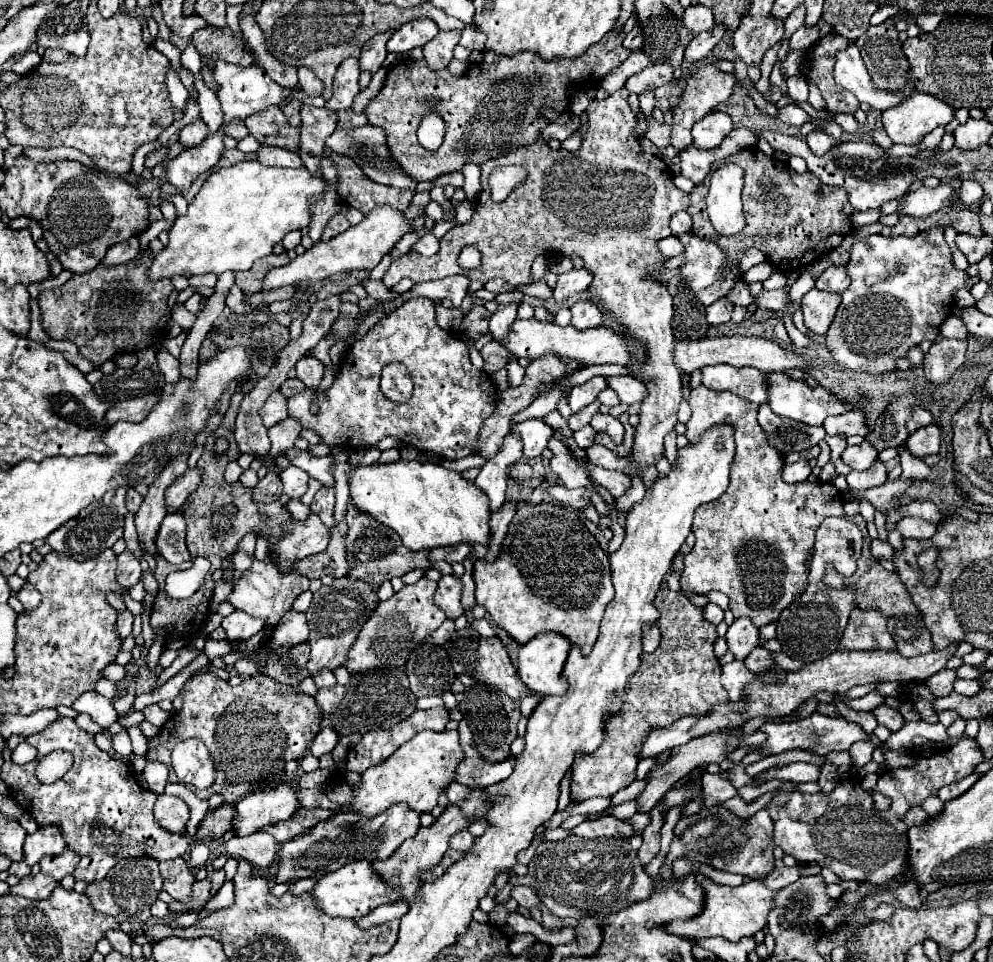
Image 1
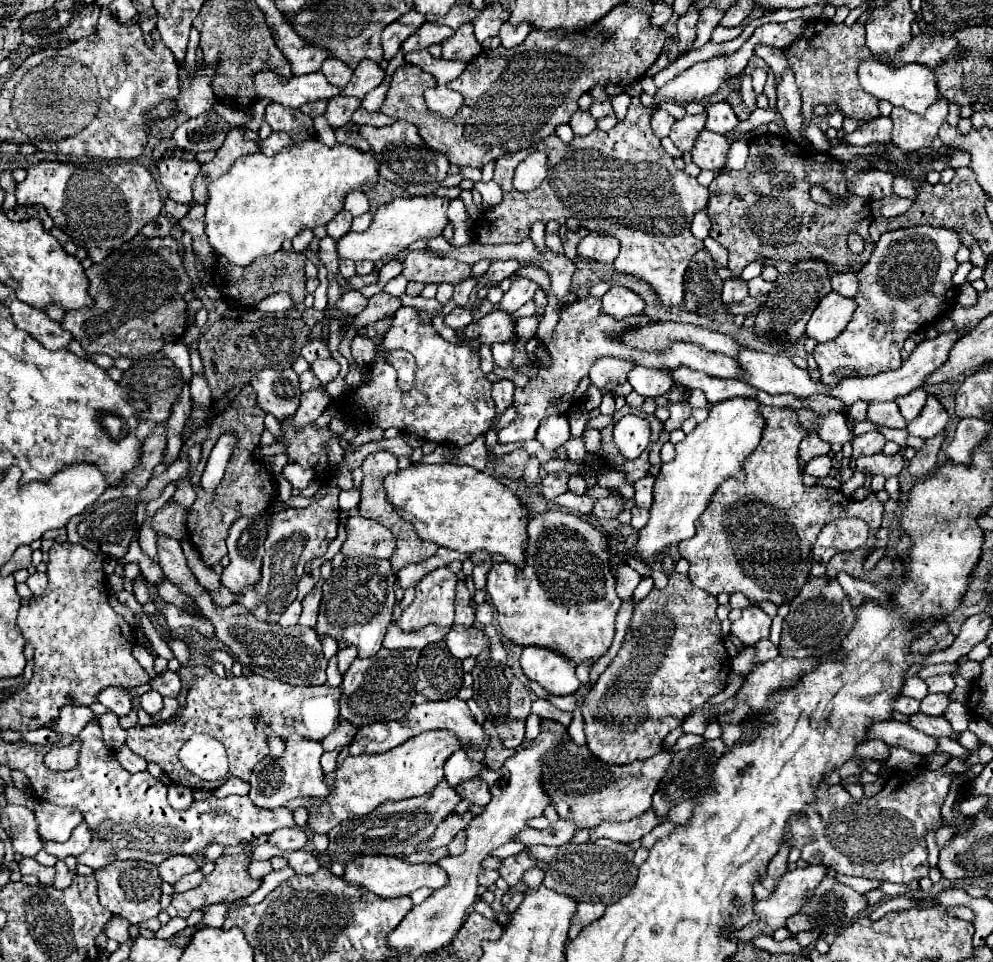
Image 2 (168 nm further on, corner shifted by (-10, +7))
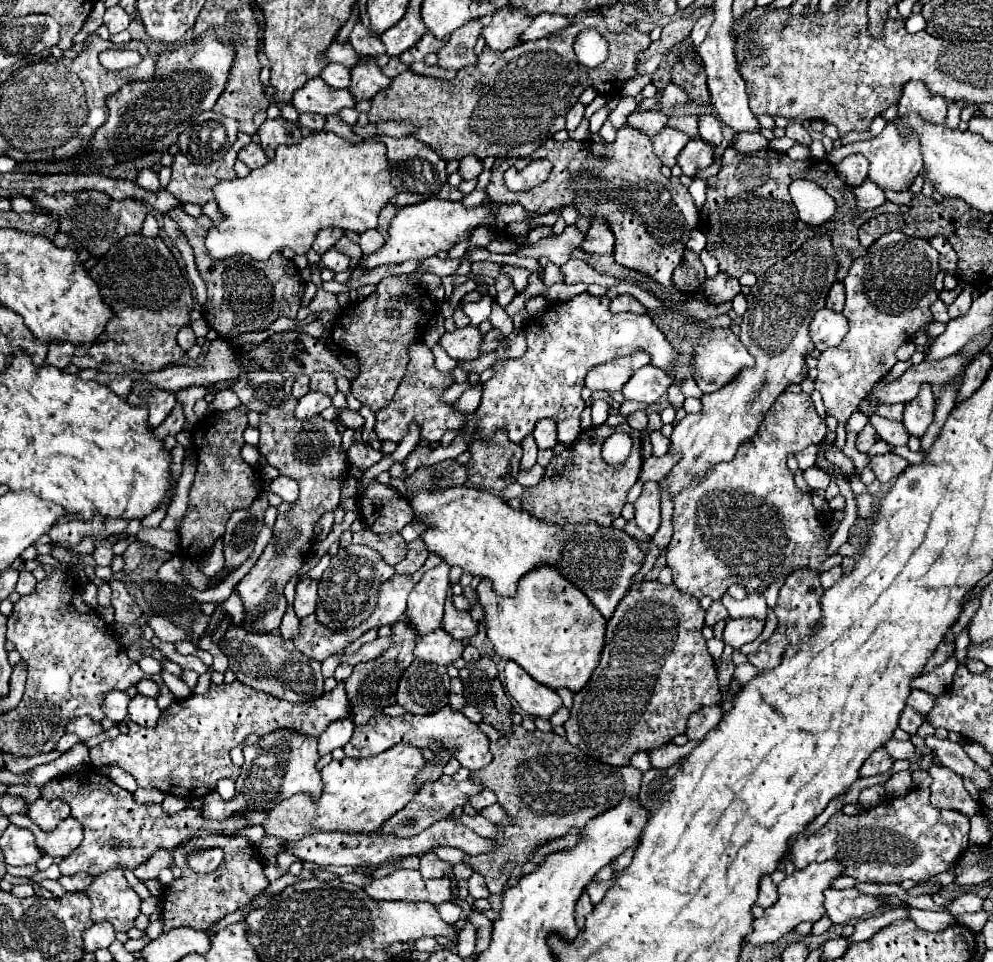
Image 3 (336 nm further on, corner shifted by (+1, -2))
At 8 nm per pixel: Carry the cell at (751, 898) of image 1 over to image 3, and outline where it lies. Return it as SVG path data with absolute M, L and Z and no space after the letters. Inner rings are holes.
M831 859L831 861L823 861L823 863L809 863L805 869L799 869L791 877L781 881L777 885L779 887L777 903L767 907L765 915L761 919L753 921L753 933L745 937L745 943L751 943L751 945L777 943L783 935L787 935L801 921L811 921L811 923L819 921L825 915L825 911L823 911L823 891L839 875L841 875L841 863Z

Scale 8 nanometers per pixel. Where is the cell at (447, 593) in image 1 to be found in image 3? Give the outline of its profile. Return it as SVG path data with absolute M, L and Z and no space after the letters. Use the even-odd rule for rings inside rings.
M451 597L445 601L445 617L443 617L443 629L453 637L453 639L467 639L477 633L477 621L471 619L469 611L461 611L453 605Z

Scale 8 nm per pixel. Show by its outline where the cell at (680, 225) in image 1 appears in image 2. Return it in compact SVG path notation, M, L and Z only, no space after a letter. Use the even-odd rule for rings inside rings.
M698 212L696 218L692 220L692 234L696 238L700 238L700 240L708 238L708 234L710 234L710 220L708 220L706 212Z

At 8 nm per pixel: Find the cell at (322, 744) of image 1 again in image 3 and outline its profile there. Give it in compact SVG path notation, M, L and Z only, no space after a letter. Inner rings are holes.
M349 719L333 721L333 723L325 729L325 733L319 737L319 755L331 753L331 751L337 749L337 747L345 747L347 741L349 741L351 735L353 735L353 729L355 729L355 725L353 725Z

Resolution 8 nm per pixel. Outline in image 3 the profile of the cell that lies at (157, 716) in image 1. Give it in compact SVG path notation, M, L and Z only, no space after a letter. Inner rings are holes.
M135 695L129 703L129 719L143 725L143 727L153 727L161 715L161 709L157 707L155 699Z

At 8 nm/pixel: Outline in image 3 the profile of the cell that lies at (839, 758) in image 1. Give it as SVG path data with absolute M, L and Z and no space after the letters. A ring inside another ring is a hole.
M879 747L877 751L873 751L873 755L863 763L861 767L861 777L873 777L873 775L879 775L879 773L887 773L893 765L893 759L889 757L889 753Z

